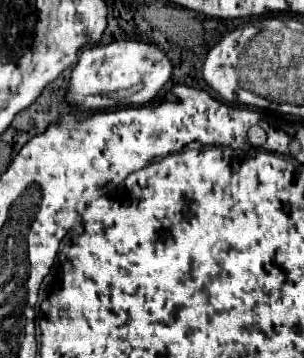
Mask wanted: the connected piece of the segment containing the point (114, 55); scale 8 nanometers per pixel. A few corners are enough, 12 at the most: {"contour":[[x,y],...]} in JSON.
{"contour":[[153,43],[85,49],[67,99],[79,111],[145,105],[171,79]]}

